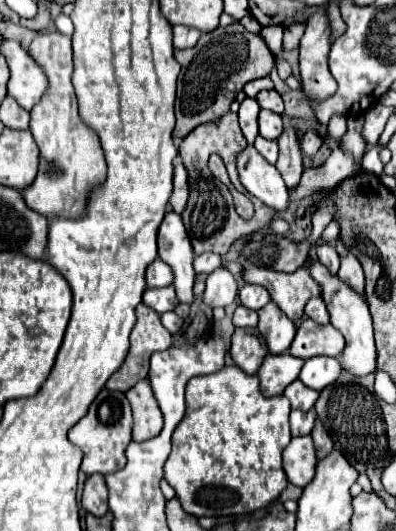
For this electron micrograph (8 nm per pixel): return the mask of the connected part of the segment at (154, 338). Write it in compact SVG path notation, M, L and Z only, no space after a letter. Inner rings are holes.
M139 303L137 305L137 323L131 331L131 349L125 363L111 375L107 381L109 391L129 391L139 379L147 377L149 357L155 351L167 349L173 345L173 335L161 325L159 315Z

